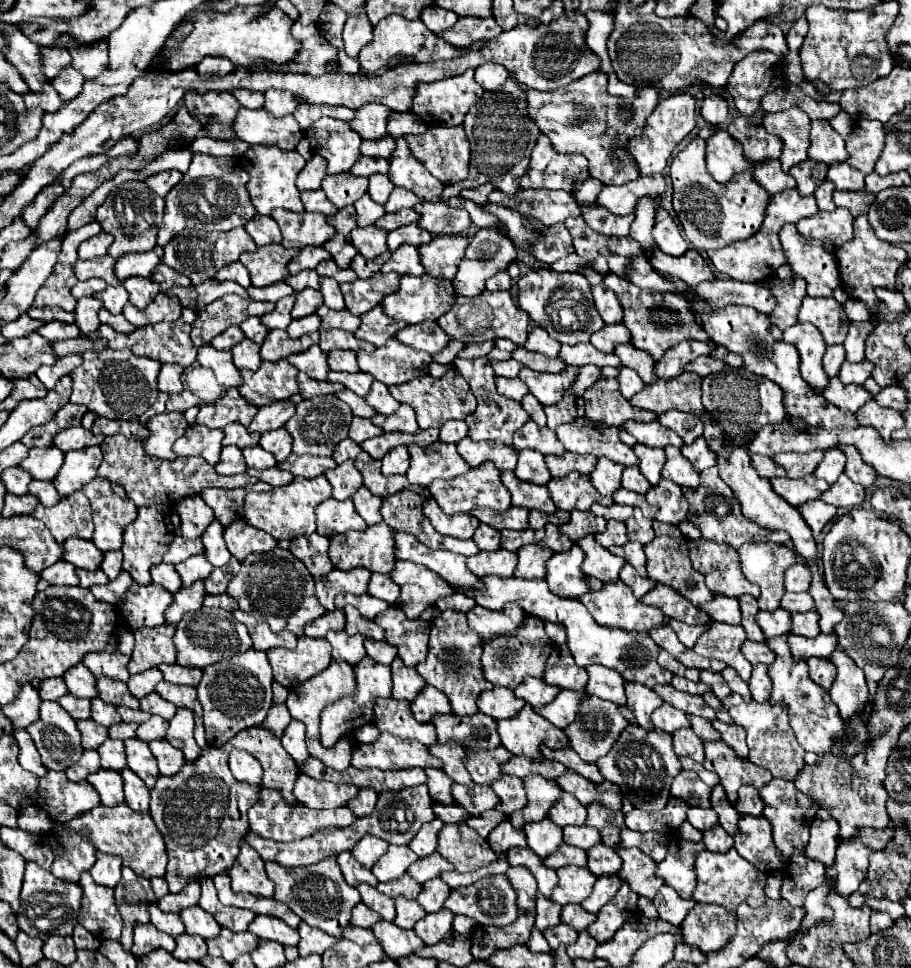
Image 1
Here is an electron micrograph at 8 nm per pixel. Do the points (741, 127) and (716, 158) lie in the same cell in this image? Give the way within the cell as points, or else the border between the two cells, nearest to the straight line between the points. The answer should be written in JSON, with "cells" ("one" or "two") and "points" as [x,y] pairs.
{"cells":"two","points":[[725,127],[727,133],[742,145],[745,159],[754,164]]}

